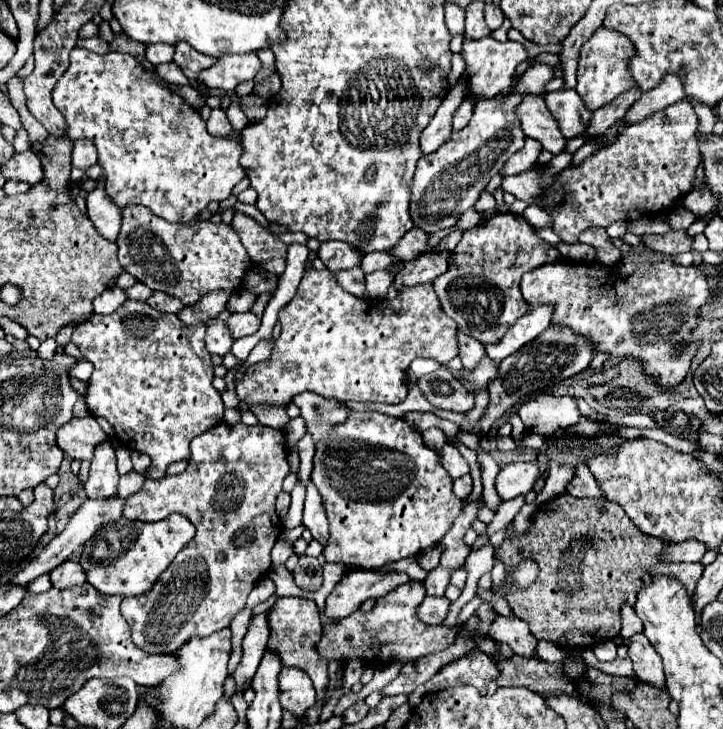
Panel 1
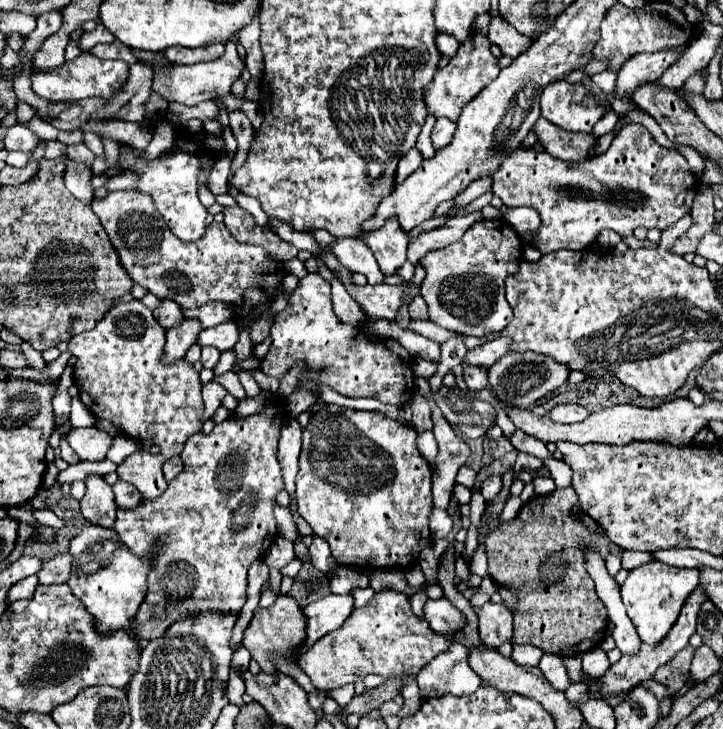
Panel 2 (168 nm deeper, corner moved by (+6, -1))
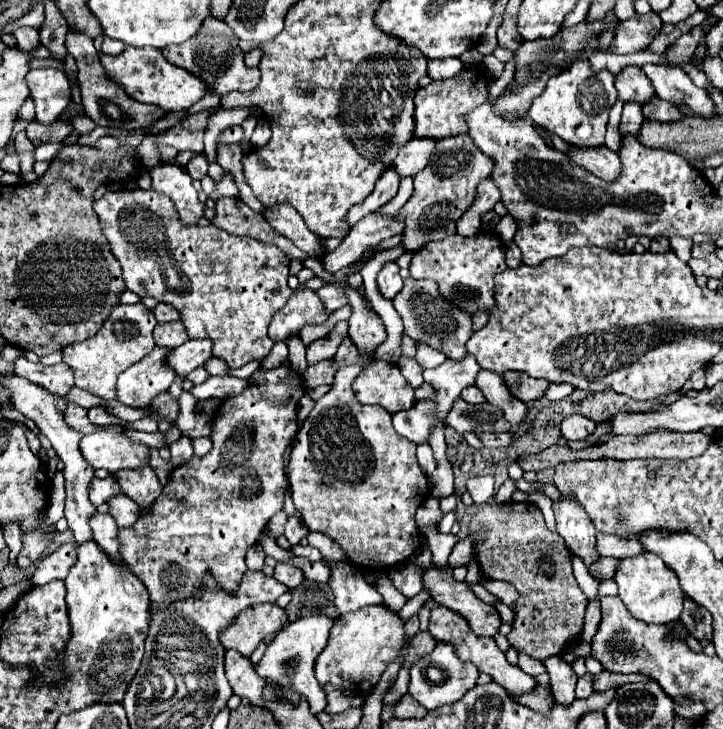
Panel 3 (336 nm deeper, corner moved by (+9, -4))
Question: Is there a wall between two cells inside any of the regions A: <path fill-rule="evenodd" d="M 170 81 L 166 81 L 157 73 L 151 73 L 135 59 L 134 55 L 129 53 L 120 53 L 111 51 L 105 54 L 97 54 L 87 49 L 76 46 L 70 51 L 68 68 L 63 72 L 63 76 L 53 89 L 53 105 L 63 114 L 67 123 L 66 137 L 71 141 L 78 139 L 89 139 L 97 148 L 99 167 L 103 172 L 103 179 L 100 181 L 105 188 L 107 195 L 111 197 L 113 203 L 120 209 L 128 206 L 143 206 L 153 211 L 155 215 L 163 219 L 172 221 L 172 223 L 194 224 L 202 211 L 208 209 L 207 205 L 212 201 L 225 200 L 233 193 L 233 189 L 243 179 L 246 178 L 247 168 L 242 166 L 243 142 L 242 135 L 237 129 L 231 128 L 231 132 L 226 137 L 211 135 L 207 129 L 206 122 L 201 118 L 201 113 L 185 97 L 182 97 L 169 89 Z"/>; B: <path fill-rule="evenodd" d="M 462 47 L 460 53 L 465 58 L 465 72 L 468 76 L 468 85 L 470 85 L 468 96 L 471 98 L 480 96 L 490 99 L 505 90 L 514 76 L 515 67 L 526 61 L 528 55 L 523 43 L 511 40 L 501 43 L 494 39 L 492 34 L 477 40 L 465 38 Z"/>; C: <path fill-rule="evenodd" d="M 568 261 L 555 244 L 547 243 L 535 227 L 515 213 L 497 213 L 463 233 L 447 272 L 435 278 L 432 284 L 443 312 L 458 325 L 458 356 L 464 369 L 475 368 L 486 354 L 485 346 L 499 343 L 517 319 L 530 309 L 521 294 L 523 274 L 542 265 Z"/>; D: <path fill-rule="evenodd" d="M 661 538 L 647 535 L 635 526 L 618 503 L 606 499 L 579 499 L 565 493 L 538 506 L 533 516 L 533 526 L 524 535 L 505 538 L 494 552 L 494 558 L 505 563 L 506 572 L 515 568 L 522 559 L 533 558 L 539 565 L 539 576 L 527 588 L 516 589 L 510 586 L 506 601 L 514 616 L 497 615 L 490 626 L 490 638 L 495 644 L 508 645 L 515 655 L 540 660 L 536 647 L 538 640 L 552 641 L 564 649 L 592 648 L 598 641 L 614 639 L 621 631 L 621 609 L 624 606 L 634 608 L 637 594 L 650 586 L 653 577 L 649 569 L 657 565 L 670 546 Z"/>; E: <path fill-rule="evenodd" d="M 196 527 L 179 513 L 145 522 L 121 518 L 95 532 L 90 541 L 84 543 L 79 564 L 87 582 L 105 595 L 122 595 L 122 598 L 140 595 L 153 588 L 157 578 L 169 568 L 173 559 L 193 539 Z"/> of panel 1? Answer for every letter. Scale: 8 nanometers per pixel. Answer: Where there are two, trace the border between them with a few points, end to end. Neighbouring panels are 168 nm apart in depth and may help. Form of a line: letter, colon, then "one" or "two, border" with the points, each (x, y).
A: one
B: one
C: two, border (458, 330), (460, 329), (472, 338), (475, 338), (484, 346)
D: two, border (514, 616), (520, 618), (530, 632), (538, 639)
E: one

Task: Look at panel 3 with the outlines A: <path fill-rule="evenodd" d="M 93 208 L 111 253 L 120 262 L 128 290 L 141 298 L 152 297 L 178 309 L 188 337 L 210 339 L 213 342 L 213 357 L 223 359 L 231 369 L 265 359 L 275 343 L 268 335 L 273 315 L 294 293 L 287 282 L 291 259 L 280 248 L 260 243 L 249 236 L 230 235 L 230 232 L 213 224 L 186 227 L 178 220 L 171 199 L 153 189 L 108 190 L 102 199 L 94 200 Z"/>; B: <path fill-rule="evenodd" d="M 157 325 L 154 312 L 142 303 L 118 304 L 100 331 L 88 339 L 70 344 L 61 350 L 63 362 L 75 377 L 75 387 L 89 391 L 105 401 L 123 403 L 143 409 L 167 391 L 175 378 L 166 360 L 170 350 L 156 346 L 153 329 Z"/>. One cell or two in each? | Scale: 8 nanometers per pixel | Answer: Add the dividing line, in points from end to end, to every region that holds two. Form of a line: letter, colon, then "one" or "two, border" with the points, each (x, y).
A: one
B: two, border (155, 345), (149, 353), (133, 365), (130, 365), (117, 377), (116, 393), (118, 401)

